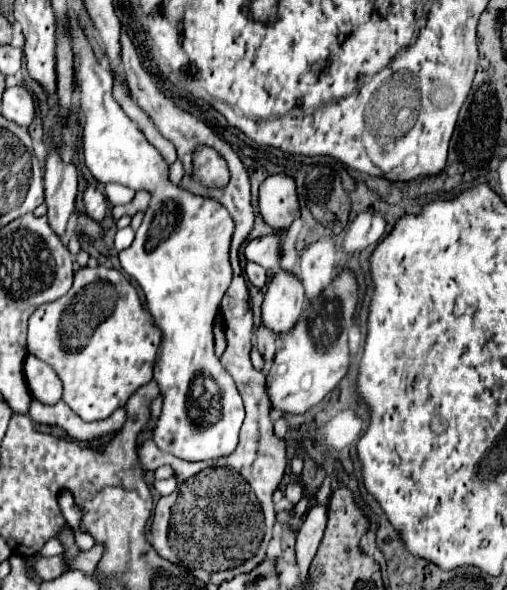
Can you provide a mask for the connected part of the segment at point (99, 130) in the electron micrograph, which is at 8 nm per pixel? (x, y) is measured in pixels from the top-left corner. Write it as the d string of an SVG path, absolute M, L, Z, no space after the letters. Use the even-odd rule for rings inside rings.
M77 26L73 50L79 56L77 86L81 90L81 108L85 112L83 150L89 172L103 184L117 182L131 190L145 190L151 194L143 224L139 226L133 244L119 252L119 262L145 292L147 310L163 332L153 374L163 394L163 412L155 426L153 442L163 452L191 462L223 458L235 452L245 418L243 400L235 380L215 356L213 340L213 320L233 276L229 250L235 222L227 208L213 198L197 196L169 180L169 164L113 100L111 74L105 66L99 66L91 44ZM195 376L209 376L213 380L217 394L211 394L211 402L193 400L191 384ZM193 406L201 408L201 422L191 418Z

